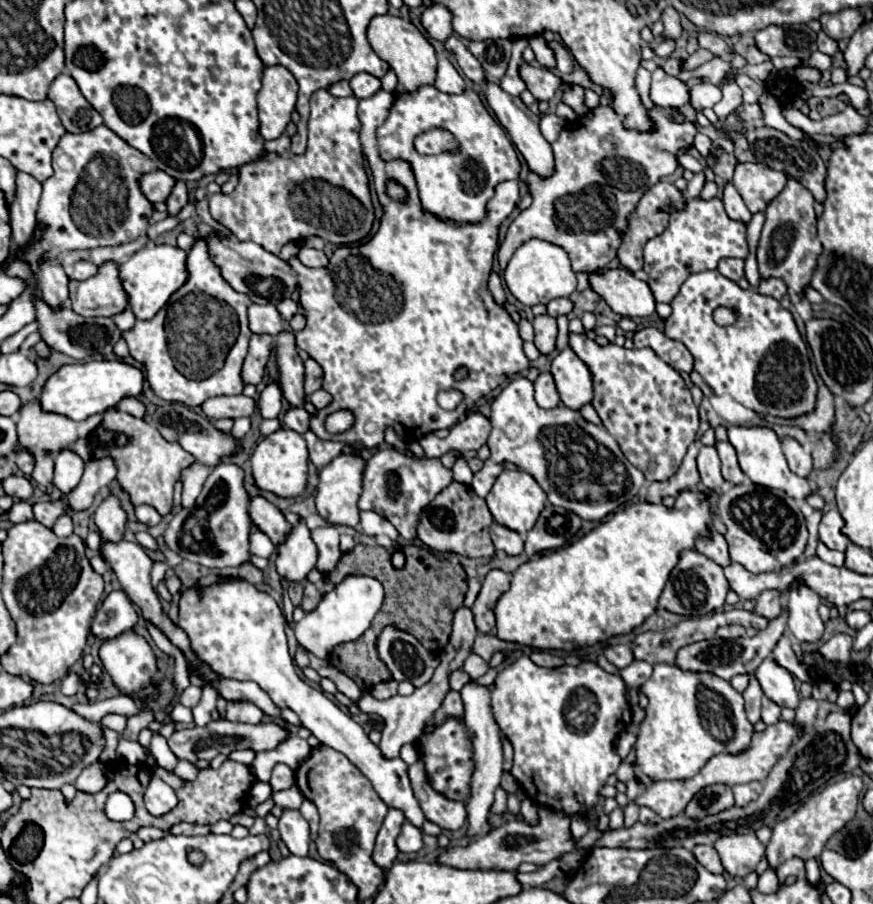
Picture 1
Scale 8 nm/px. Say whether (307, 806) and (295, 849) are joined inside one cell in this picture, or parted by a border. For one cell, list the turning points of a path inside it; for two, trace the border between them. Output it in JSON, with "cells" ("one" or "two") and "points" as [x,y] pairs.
{"cells":"two","points":[[300,810],[302,817],[304,817],[304,819],[306,819],[306,821],[308,821],[309,823],[312,841]]}

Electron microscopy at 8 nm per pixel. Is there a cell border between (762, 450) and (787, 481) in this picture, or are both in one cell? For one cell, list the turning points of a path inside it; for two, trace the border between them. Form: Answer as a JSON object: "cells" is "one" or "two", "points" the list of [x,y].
{"cells":"one","points":[[772,460],[782,481]]}

